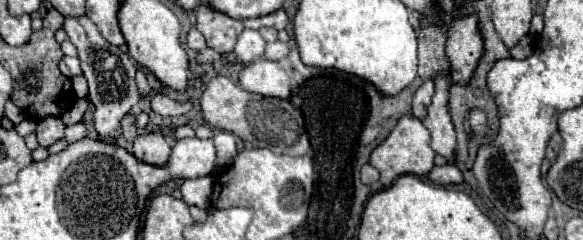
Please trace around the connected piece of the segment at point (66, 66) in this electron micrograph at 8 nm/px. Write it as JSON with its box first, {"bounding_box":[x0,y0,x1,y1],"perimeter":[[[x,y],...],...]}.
{"bounding_box":[59,56,83,78],"perimeter":[[[65,56],[65,58],[61,60],[59,68],[61,68],[61,72],[63,72],[65,76],[69,76],[69,78],[83,74],[83,72],[81,72],[81,66],[79,66],[79,58],[69,58],[69,56]]]}

